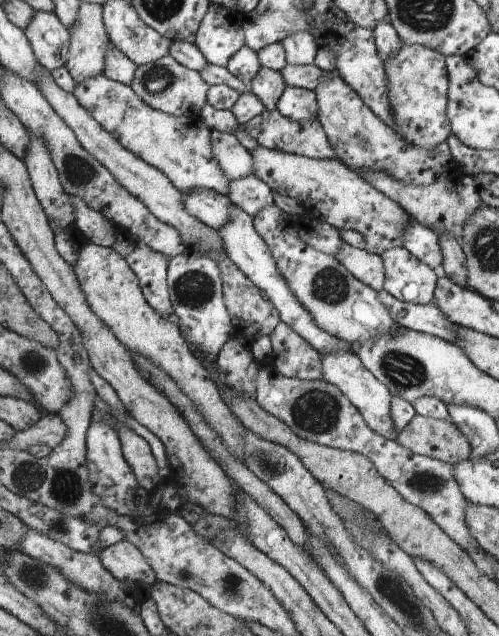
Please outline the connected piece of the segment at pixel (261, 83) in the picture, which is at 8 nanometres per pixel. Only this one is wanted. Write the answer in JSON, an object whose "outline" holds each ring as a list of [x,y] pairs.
{"outline":[[[261,67],[260,73],[253,78],[250,89],[261,99],[267,110],[273,111],[277,107],[277,102],[283,97],[287,84],[280,70]]]}

